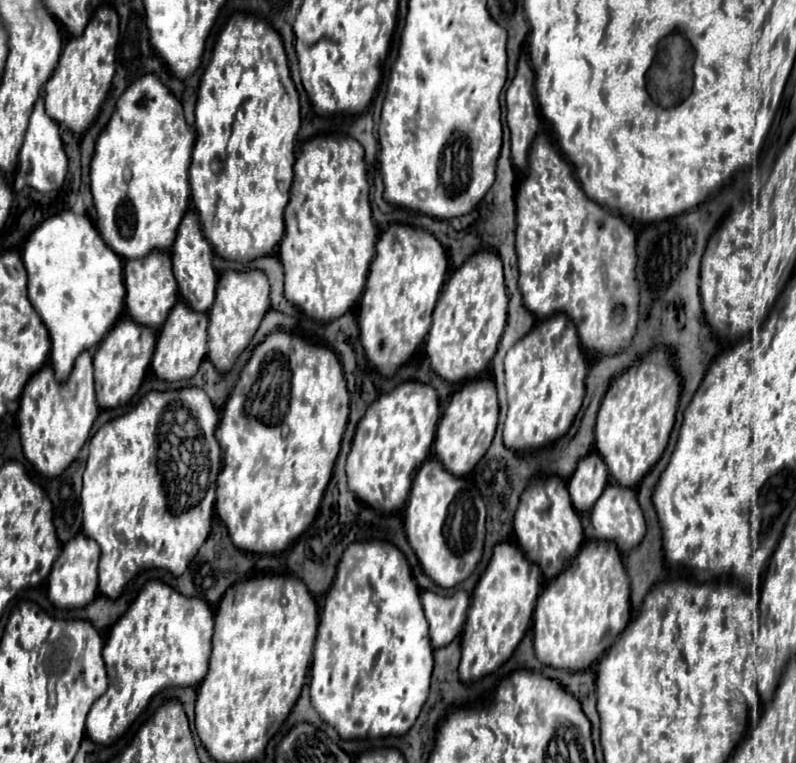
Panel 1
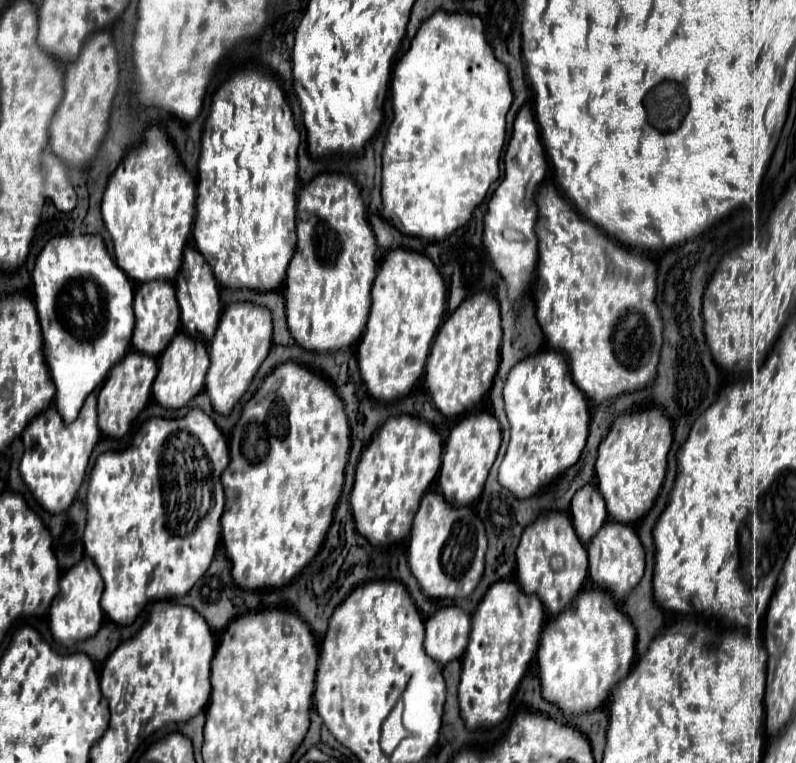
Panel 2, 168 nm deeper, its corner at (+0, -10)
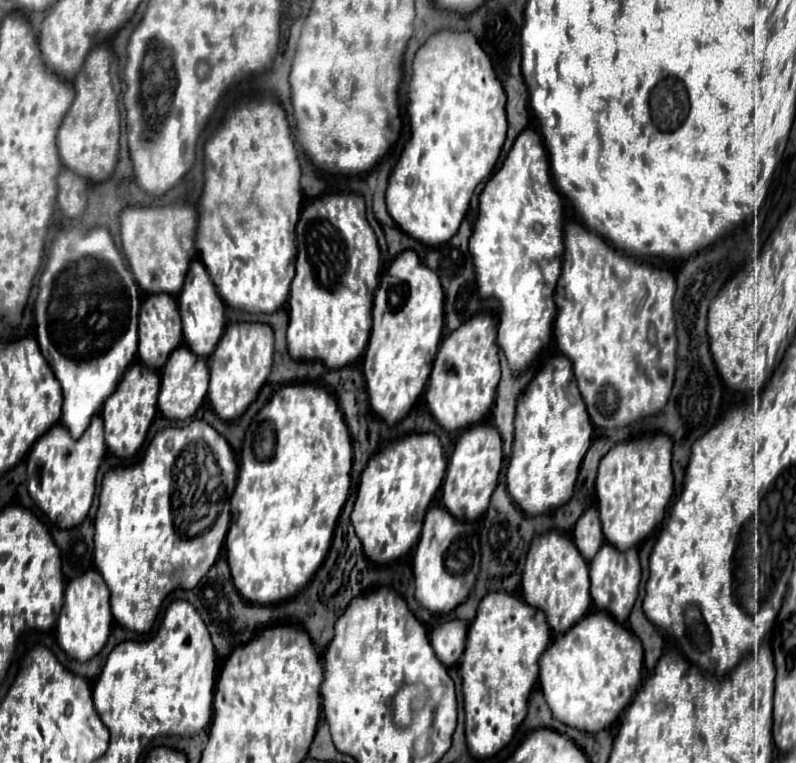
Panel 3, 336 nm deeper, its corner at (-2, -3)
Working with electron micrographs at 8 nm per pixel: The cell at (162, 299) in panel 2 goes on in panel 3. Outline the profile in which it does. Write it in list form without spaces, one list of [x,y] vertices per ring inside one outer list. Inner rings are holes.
[[[148,296],[140,306],[138,324],[138,358],[152,370],[162,370],[168,356],[182,344],[182,322],[176,312],[174,296]]]

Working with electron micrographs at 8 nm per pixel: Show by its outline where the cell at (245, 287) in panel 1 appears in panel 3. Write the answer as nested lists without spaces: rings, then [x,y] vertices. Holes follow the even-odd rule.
[[[242,322],[226,326],[226,332],[218,342],[218,348],[208,358],[210,366],[208,400],[212,404],[212,410],[220,416],[220,420],[236,422],[248,410],[248,406],[256,400],[260,388],[268,380],[272,364],[274,364],[274,332],[268,324]]]

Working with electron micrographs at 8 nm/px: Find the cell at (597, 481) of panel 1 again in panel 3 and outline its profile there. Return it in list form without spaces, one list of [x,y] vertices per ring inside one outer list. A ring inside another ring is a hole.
[[[588,508],[580,516],[580,520],[576,522],[576,528],[574,528],[572,538],[574,538],[574,544],[576,544],[578,552],[582,554],[582,558],[586,562],[590,562],[596,556],[598,548],[602,548],[602,544],[604,544],[602,524],[598,520],[596,508]]]

